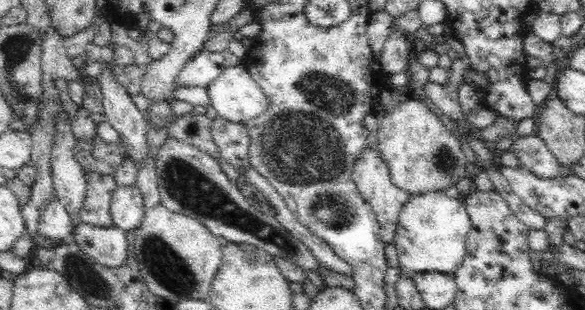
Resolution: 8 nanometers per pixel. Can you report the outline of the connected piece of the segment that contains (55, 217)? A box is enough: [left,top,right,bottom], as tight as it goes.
[38,200,72,242]

